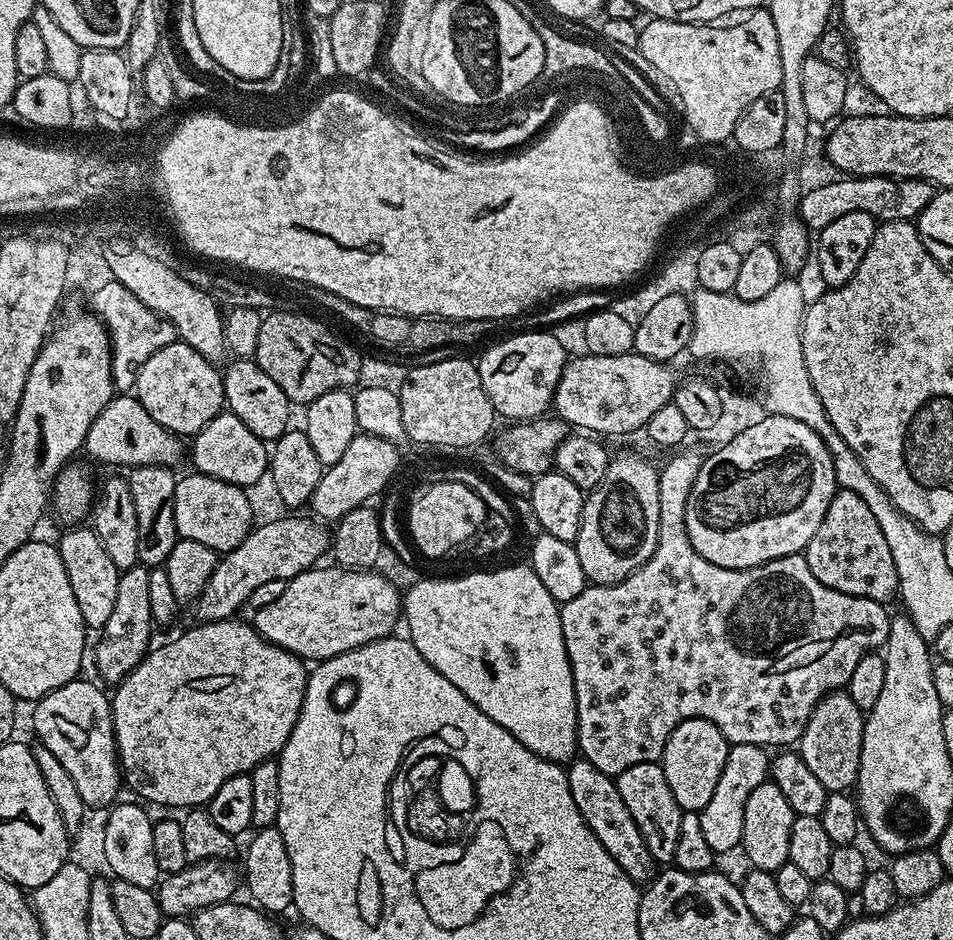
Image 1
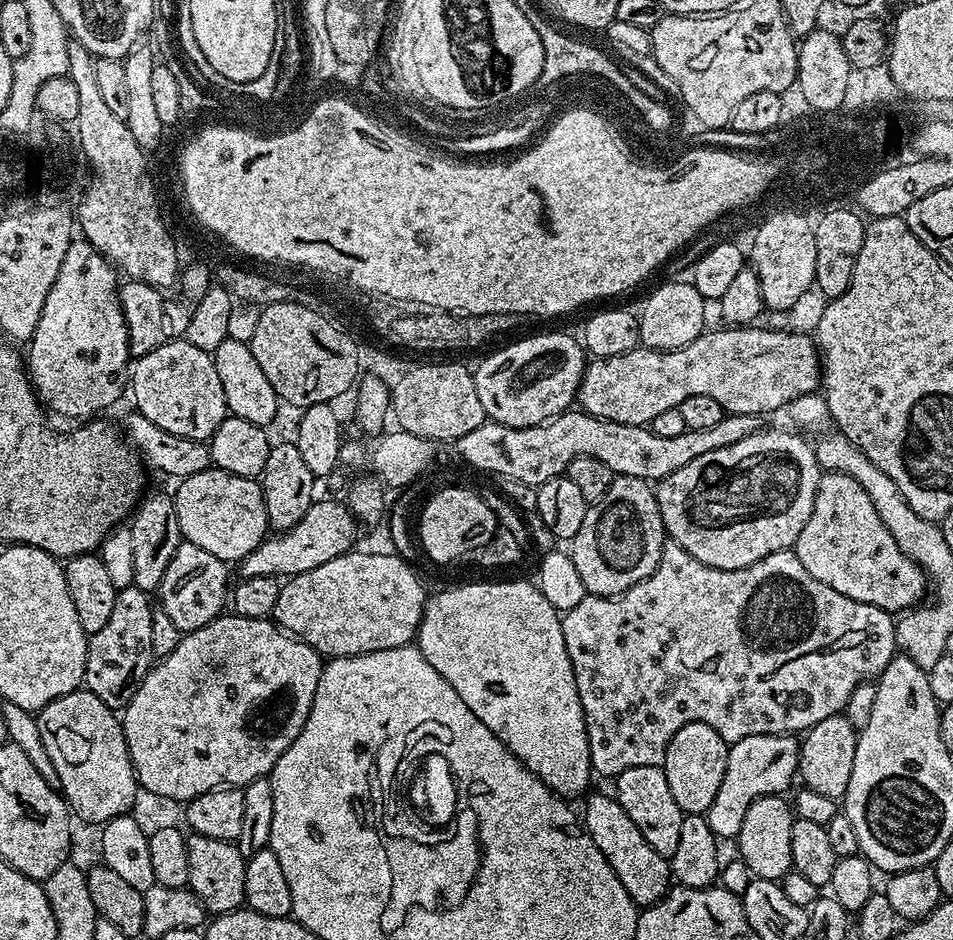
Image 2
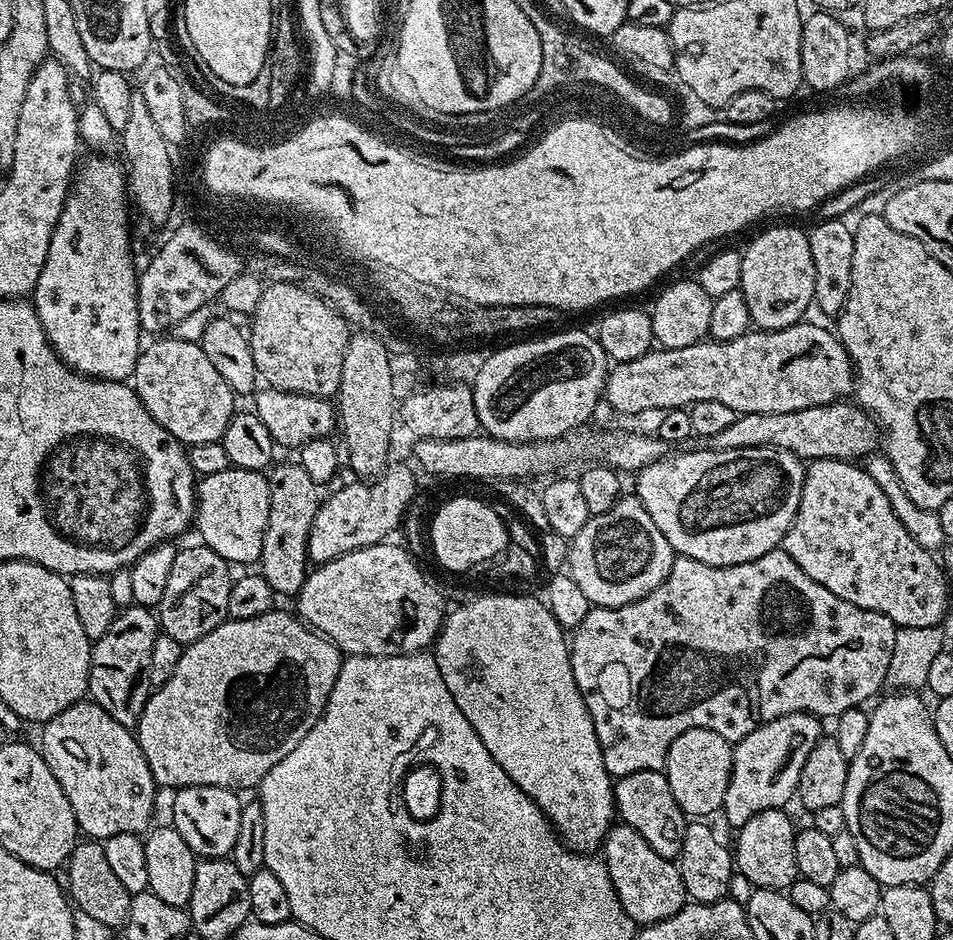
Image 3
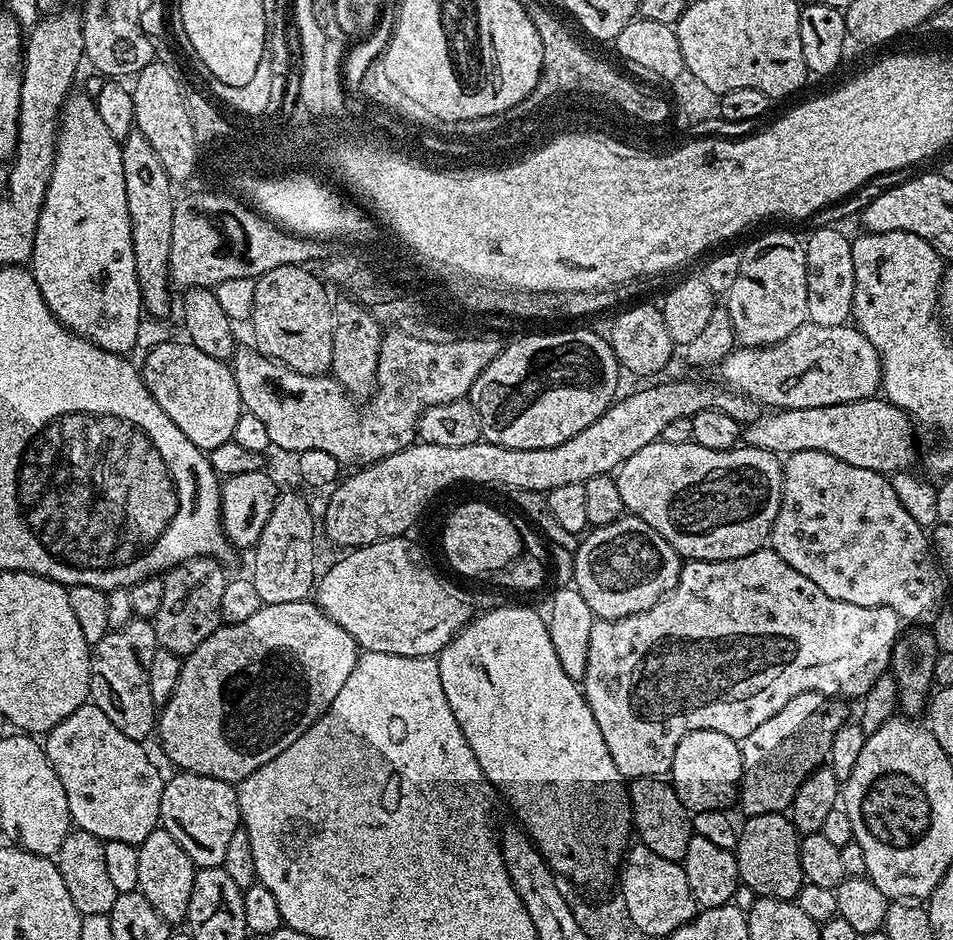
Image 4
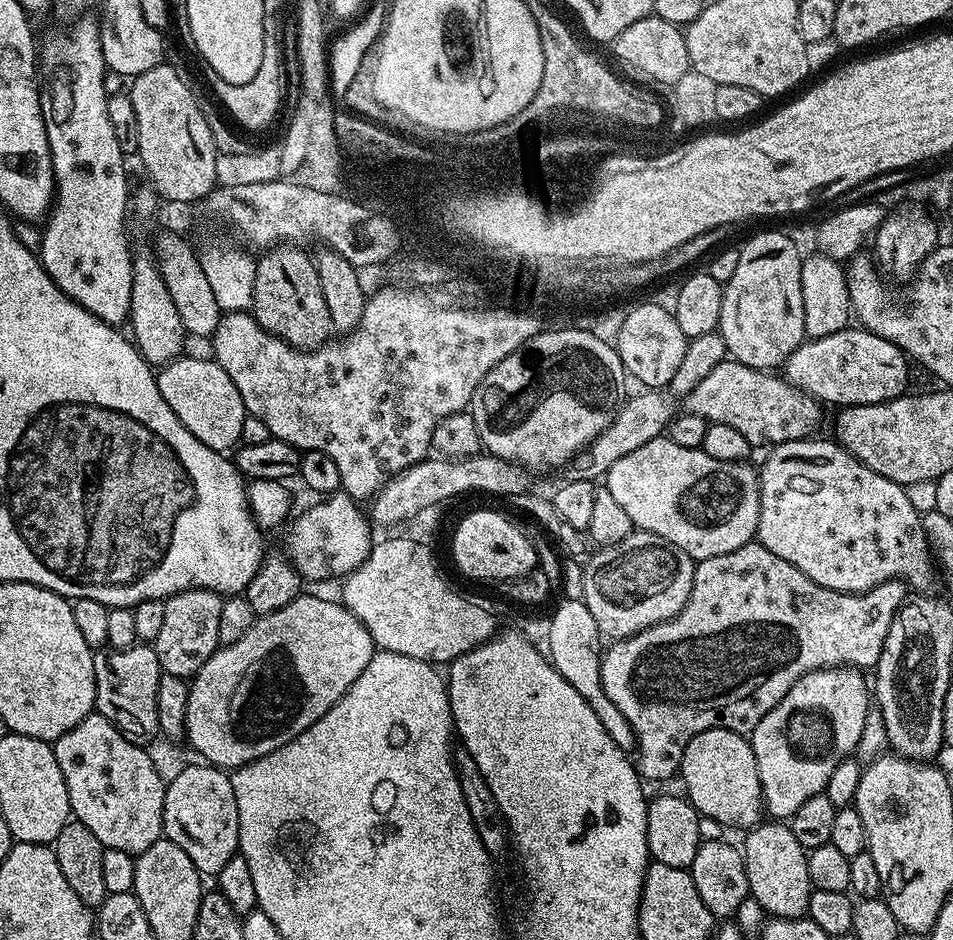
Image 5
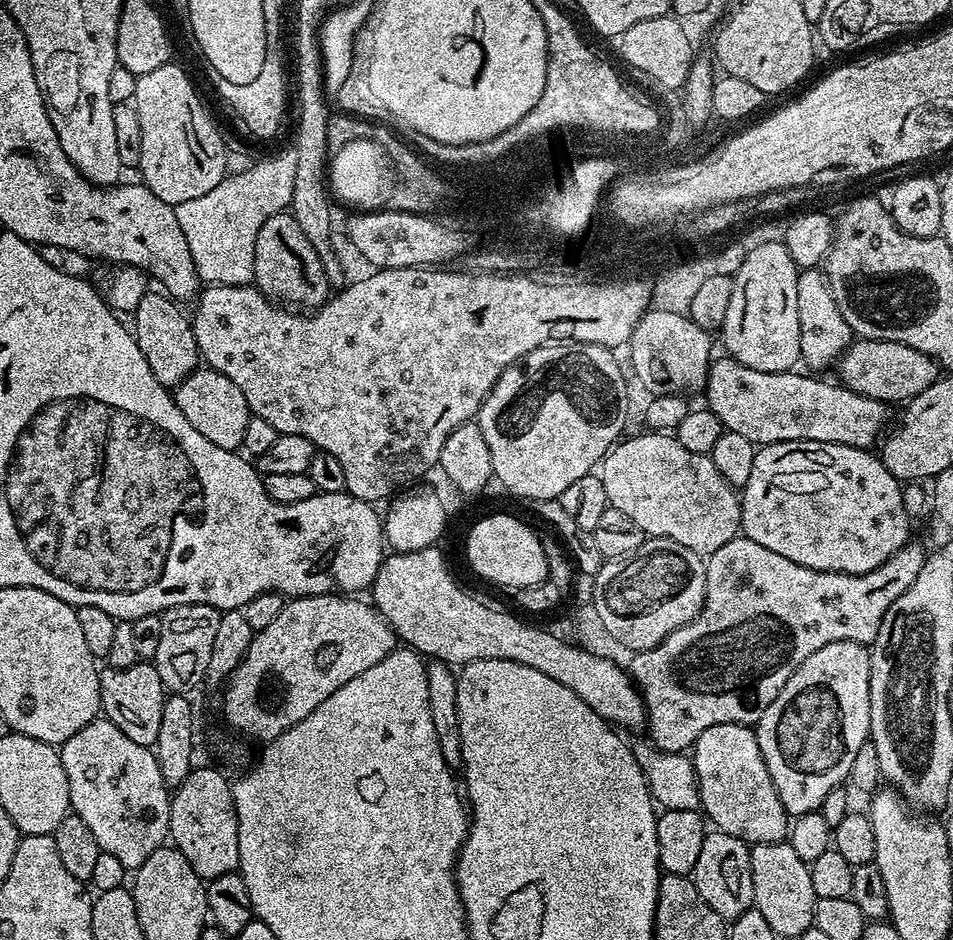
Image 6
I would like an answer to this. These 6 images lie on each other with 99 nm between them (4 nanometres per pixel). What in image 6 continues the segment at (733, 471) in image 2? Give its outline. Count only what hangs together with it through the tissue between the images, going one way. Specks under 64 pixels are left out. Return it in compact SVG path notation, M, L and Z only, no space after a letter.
M651 430L641 431L641 436L629 435L608 451L598 468L602 486L606 486L609 505L626 514L637 526L642 526L645 537L661 536L694 550L702 558L712 555L718 546L726 546L740 532L740 498L737 489L718 474L711 455L694 454L676 440L675 435Z

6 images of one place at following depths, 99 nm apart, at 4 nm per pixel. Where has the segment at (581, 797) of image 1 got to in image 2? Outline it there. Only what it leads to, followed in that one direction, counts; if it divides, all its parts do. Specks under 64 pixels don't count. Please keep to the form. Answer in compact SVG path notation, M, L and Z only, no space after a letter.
M594 793L584 808L584 816L582 812L582 824L586 835L594 842L594 846L598 846L598 850L602 850L602 858L610 862L610 870L618 874L618 882L626 886L626 894L630 894L637 906L657 904L673 887L674 877L669 857L658 854L658 850L654 850L654 846L642 838L642 830L634 826L630 814L626 814L626 810L622 810L622 806L611 795Z

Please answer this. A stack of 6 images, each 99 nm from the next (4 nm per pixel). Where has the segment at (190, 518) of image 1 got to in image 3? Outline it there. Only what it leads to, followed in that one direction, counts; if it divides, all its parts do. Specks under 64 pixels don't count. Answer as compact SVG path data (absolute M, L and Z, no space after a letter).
M229 466L218 474L199 477L196 486L195 531L200 531L203 547L214 550L229 565L252 564L262 554L262 538L270 514L270 486L263 471Z

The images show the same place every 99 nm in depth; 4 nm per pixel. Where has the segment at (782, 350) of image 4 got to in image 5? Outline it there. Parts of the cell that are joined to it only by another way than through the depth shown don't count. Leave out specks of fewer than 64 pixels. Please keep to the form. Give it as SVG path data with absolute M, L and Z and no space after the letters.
M849 326L826 338L805 339L782 365L782 372L788 383L819 400L821 405L847 406L877 404L905 395L908 364L909 357L894 342L863 326Z

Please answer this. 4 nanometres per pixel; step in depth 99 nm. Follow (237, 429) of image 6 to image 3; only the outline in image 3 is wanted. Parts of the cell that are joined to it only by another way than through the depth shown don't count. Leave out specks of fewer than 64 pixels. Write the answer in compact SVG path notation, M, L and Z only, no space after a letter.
M156 338L136 360L134 387L148 413L185 446L198 442L223 441L226 426L237 411L237 393L214 370L210 358L202 354L199 343Z

